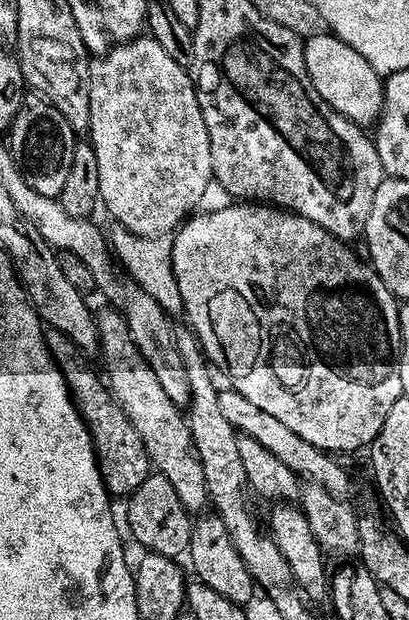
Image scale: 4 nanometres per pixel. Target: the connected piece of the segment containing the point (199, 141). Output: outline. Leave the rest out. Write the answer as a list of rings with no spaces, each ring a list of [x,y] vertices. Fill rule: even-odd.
[[[138,36],[130,42],[122,42],[108,50],[106,54],[94,57],[89,64],[89,129],[88,141],[95,148],[95,160],[99,160],[99,192],[102,207],[114,217],[113,220],[128,231],[142,238],[158,238],[176,231],[186,218],[200,207],[201,197],[209,182],[214,181],[211,164],[211,140],[207,136],[207,124],[203,124],[203,112],[199,108],[197,89],[193,87],[193,79],[186,67],[171,60],[171,55],[163,49],[151,36]]]

